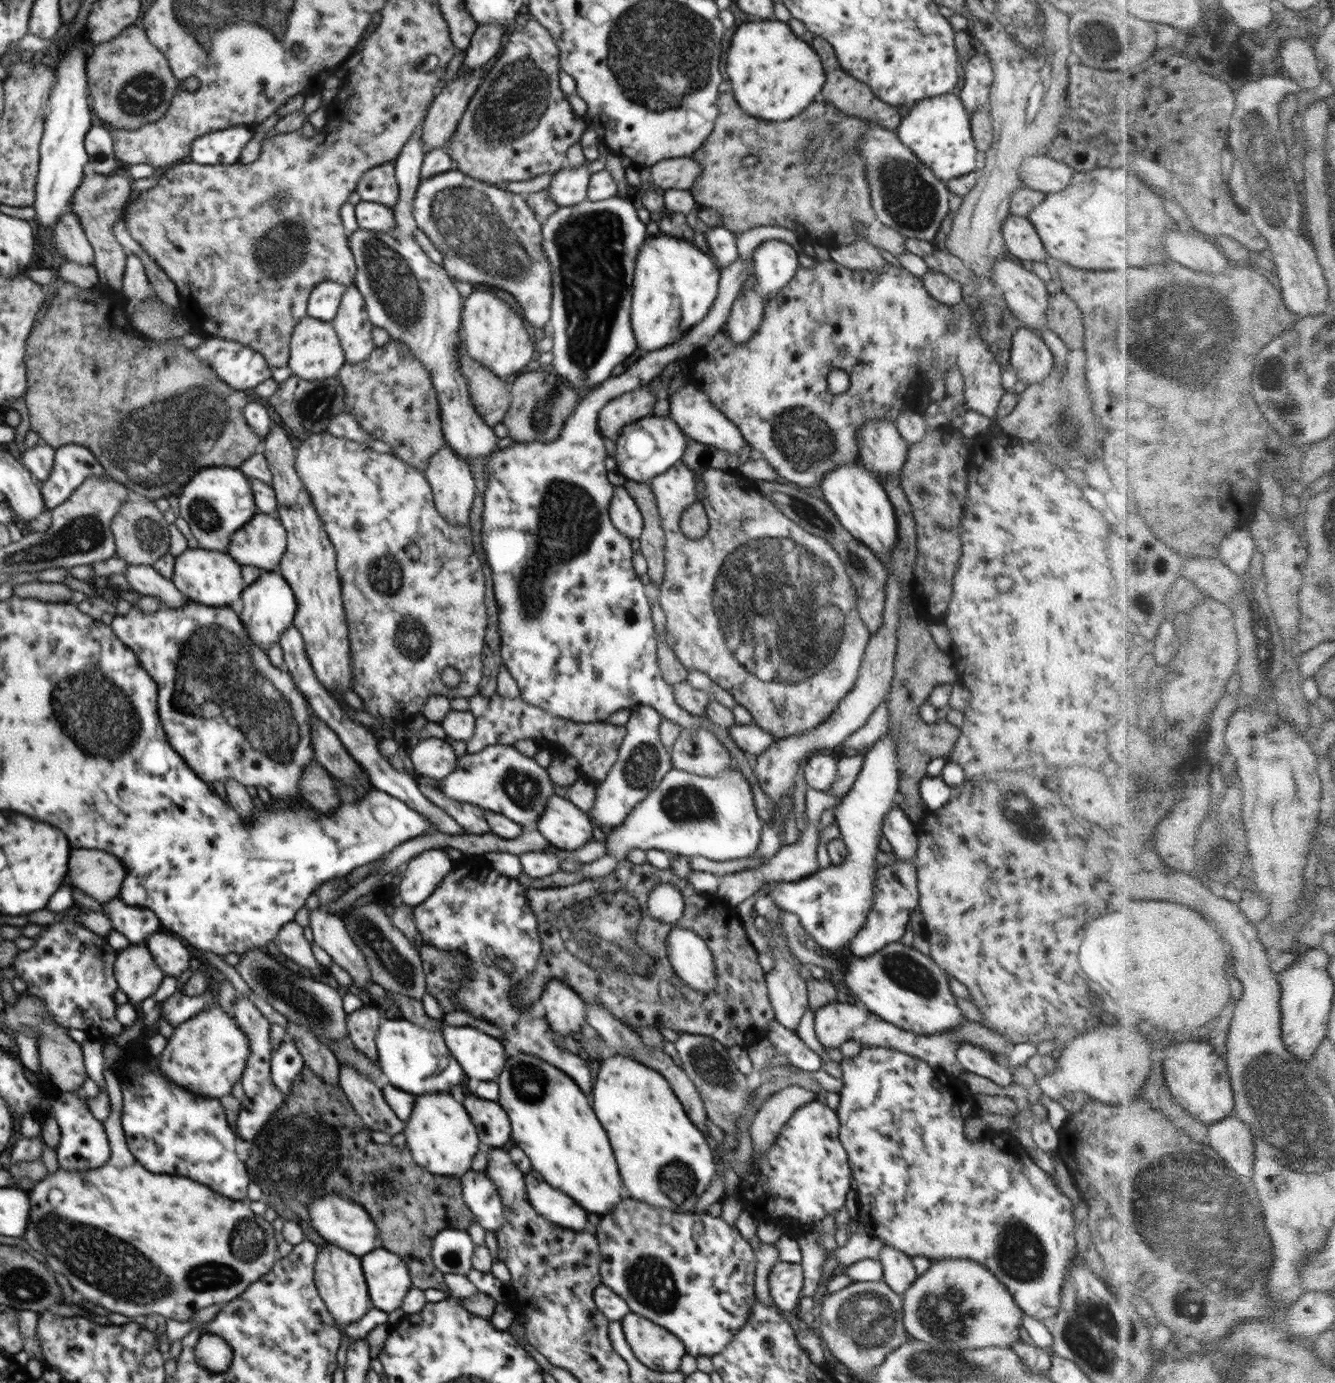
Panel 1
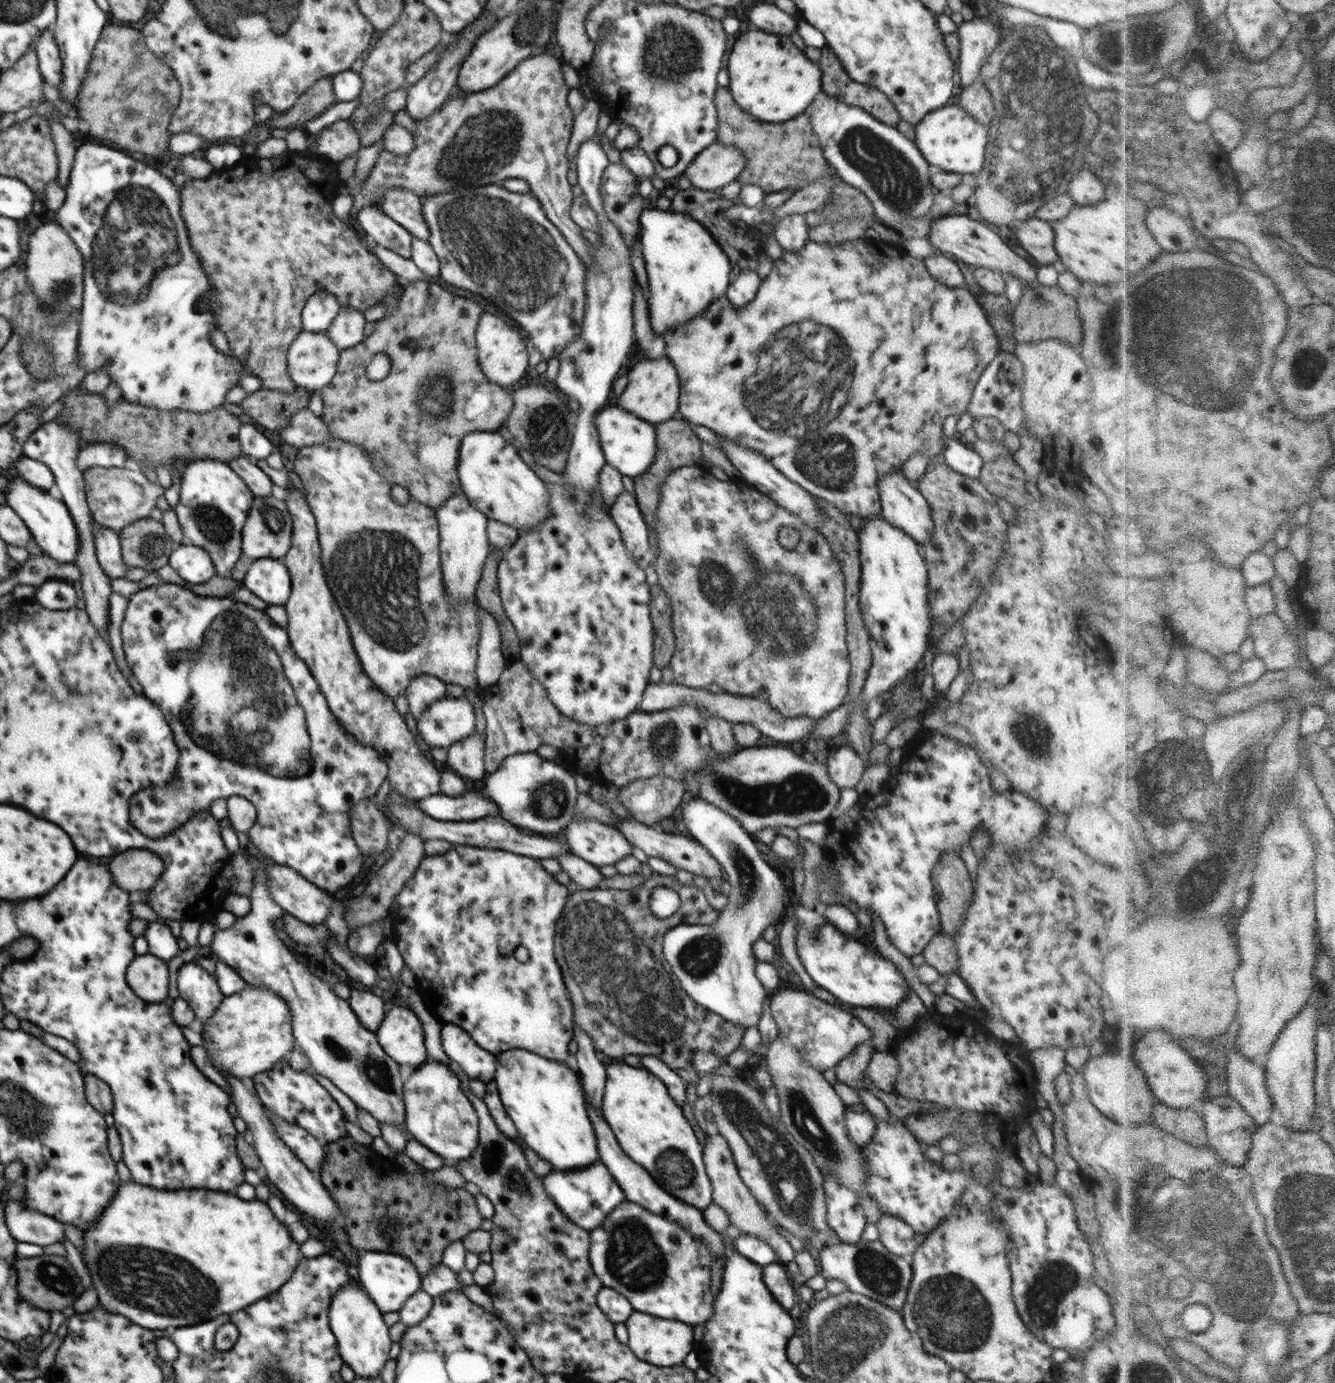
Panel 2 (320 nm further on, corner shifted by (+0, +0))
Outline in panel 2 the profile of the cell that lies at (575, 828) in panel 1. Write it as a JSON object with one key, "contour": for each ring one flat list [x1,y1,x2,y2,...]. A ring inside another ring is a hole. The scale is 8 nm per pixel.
{"contour":[[572,818,565,835,570,854,598,868,614,866,632,853,631,844,622,833,595,819]]}

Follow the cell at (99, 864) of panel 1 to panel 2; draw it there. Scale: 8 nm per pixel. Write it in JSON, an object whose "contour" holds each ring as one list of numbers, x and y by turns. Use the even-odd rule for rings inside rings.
{"contour":[[140,849,114,855,108,867,114,882,131,895,148,891,166,869,164,862,156,854]]}

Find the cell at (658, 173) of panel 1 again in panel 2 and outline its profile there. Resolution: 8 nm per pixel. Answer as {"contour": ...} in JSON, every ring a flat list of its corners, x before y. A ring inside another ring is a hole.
{"contour":[[714,141,694,157,683,174,690,179,692,187,718,191,738,178,745,165,746,158,740,149]]}

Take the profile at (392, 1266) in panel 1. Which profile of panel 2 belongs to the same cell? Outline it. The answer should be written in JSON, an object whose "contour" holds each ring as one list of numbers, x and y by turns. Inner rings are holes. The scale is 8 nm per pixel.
{"contour":[[366,1251,360,1254,359,1284,366,1290,368,1297,378,1307,380,1313,397,1312,418,1290,421,1289,421,1278,409,1258,399,1254,388,1254,380,1251]]}

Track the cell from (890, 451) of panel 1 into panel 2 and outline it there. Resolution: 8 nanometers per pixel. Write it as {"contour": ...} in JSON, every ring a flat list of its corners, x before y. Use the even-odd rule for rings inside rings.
{"contour":[[895,470,881,476,877,482,877,489,881,494,882,510,880,515,886,522,909,534,919,545,931,542,935,528,931,508,916,485,905,478,902,470]]}

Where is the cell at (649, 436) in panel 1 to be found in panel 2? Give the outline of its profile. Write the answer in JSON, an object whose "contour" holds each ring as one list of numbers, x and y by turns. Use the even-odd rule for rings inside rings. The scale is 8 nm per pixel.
{"contour":[[604,406,596,417,596,428,600,449,604,452,605,462,614,466,624,476,635,477,648,470,656,458,655,425,638,418,635,414,619,406]]}

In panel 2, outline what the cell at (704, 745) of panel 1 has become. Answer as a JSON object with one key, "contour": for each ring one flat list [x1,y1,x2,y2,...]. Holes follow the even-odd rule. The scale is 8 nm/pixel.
{"contour":[[745,747,732,756,715,754,711,761,694,774,693,795,730,814,750,834,768,827,797,829,811,823,829,822,833,810,840,800,840,791,830,775,827,764,818,761,807,762,803,751,794,748]]}

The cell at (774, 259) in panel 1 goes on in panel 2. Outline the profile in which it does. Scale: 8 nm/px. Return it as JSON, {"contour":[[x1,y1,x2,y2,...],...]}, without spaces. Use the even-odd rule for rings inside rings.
{"contour":[[805,213,784,215,775,222,774,237,784,251,796,252,809,240]]}

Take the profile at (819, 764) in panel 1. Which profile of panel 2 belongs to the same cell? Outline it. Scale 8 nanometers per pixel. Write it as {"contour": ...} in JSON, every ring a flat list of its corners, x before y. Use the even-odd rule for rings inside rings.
{"contour":[[842,746,837,751,831,752,827,769,832,782,838,788,854,789,864,774,866,763,851,746]]}

